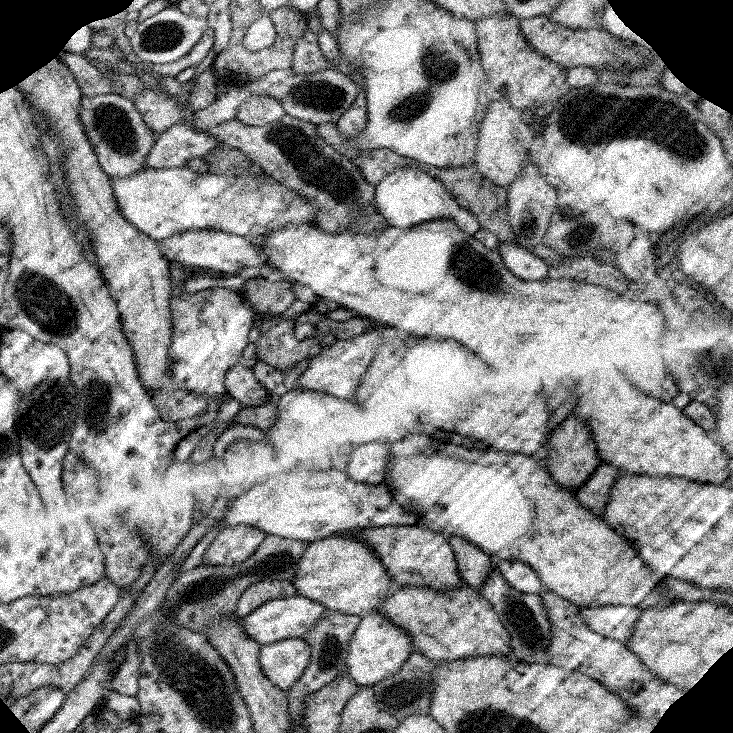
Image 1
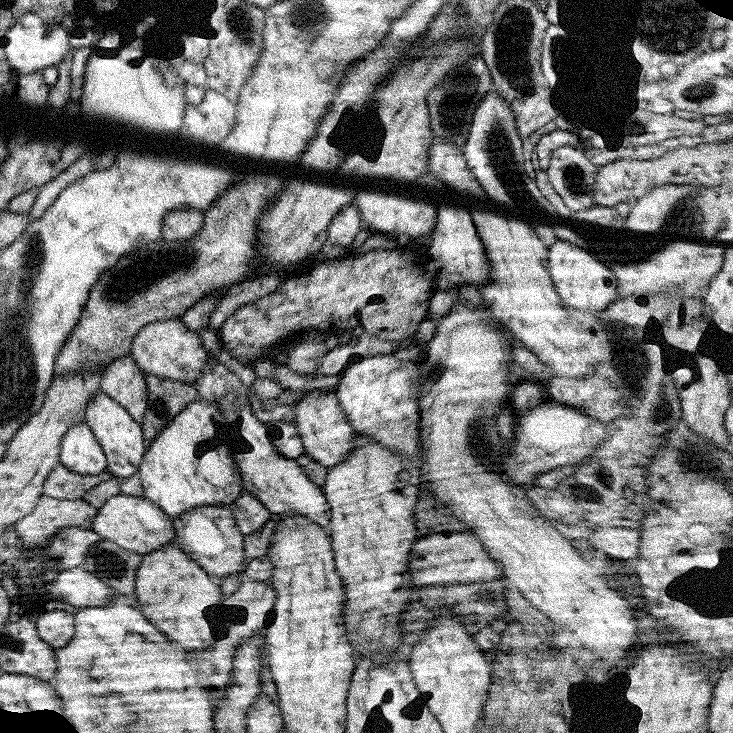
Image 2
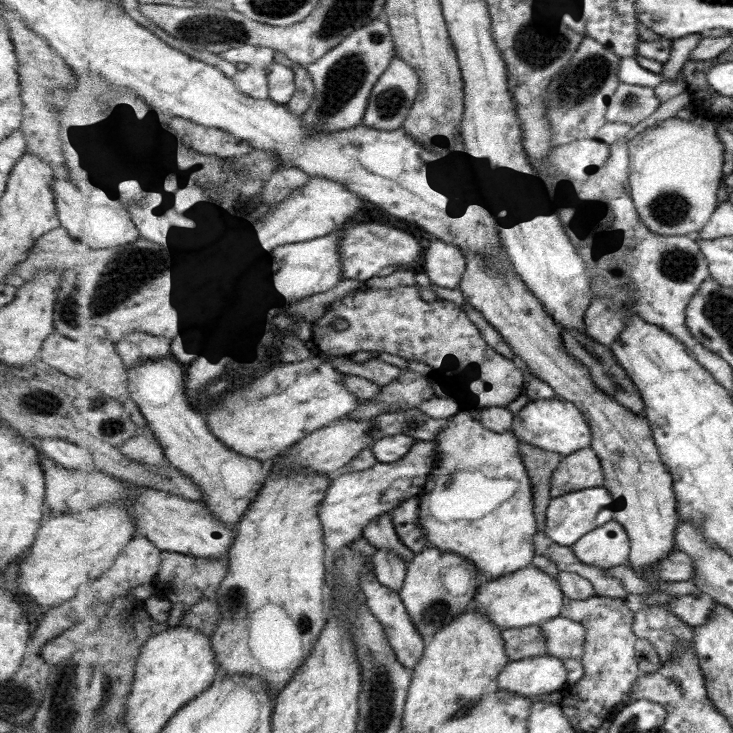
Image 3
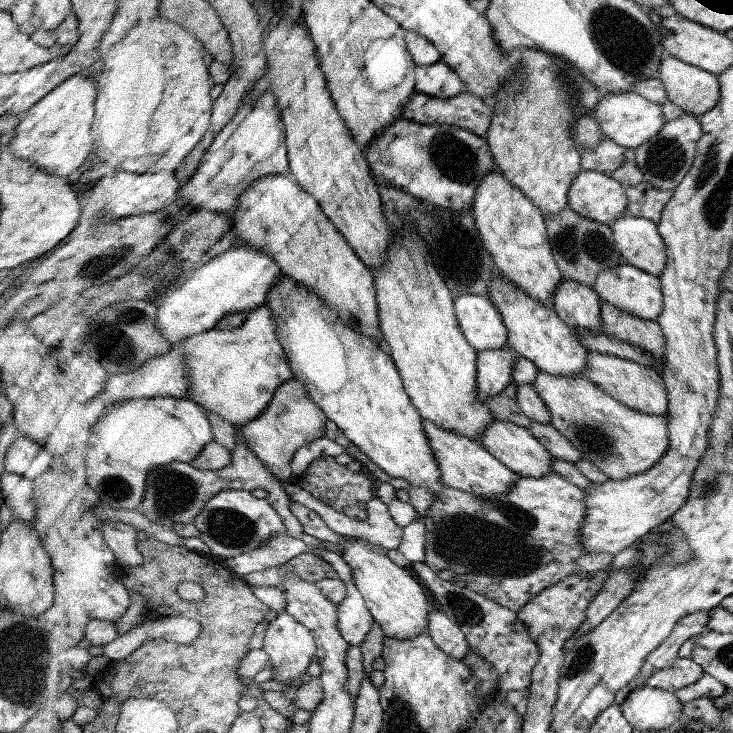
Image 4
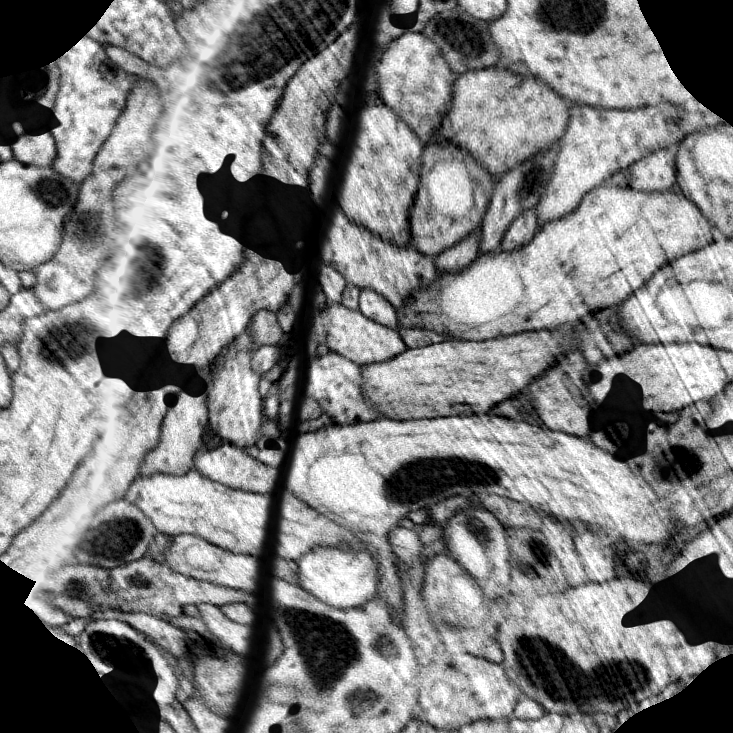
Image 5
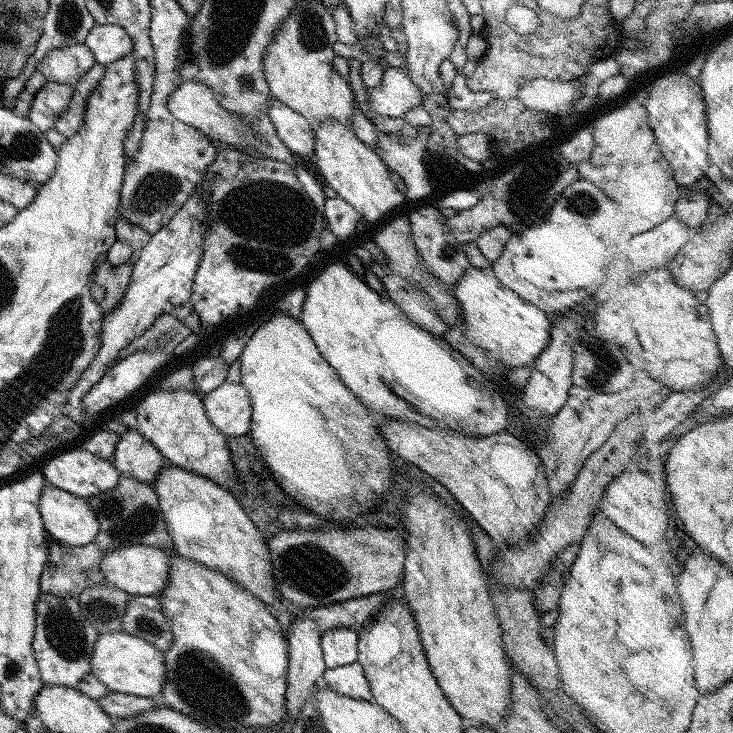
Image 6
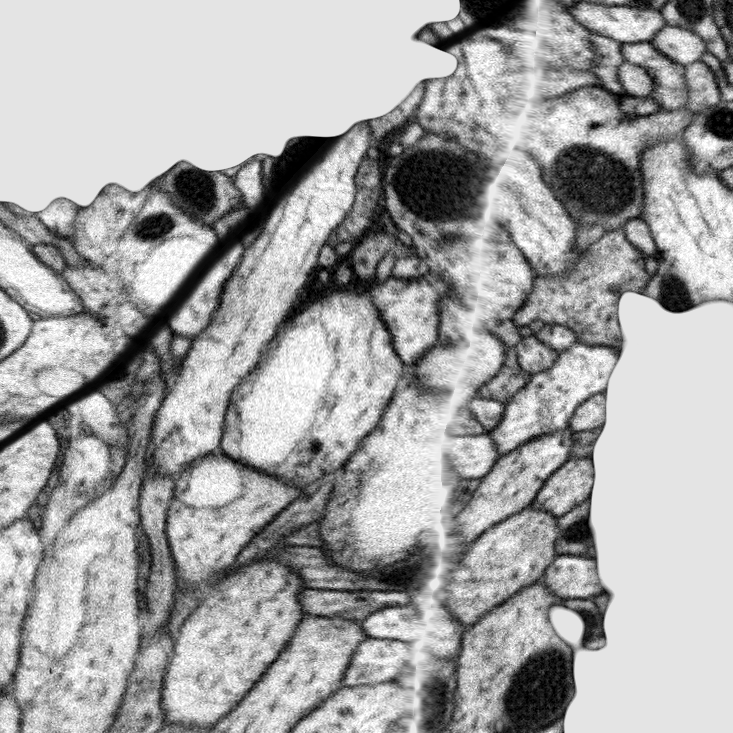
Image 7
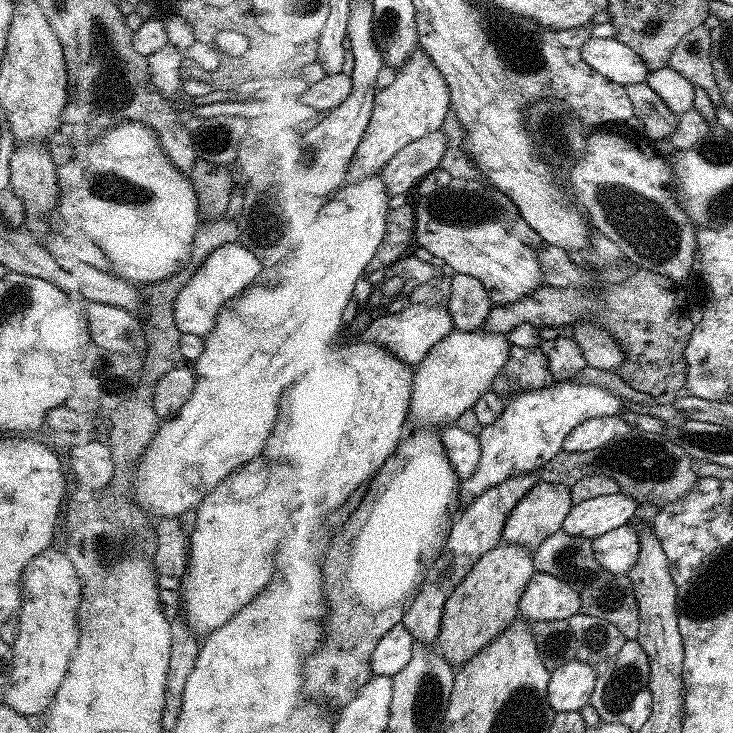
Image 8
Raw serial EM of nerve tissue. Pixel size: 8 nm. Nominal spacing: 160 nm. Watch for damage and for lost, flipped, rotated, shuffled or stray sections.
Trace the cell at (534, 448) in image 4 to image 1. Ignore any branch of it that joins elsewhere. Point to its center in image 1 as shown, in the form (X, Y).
(311, 425)

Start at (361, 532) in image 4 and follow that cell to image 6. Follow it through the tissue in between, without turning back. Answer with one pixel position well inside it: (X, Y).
(339, 217)

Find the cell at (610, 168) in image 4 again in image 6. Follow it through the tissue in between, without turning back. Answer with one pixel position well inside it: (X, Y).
(144, 619)

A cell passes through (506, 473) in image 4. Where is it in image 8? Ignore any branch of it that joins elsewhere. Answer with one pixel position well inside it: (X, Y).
(409, 334)

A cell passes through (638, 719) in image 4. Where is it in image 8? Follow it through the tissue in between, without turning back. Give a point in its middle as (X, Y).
(677, 93)

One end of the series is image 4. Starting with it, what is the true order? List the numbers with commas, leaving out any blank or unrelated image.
4, 6, 7, 8, 1, 5, 2, 3

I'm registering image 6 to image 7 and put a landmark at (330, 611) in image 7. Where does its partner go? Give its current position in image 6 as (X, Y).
(387, 620)

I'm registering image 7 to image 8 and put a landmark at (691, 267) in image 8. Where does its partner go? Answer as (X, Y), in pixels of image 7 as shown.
(648, 230)

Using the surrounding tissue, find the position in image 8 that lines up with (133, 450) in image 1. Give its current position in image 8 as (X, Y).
(600, 305)

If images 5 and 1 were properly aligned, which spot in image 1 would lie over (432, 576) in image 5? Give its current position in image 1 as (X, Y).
(488, 183)

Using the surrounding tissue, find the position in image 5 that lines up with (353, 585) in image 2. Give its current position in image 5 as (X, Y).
(558, 325)

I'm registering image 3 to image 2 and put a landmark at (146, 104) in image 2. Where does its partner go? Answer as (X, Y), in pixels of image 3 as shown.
(663, 159)

